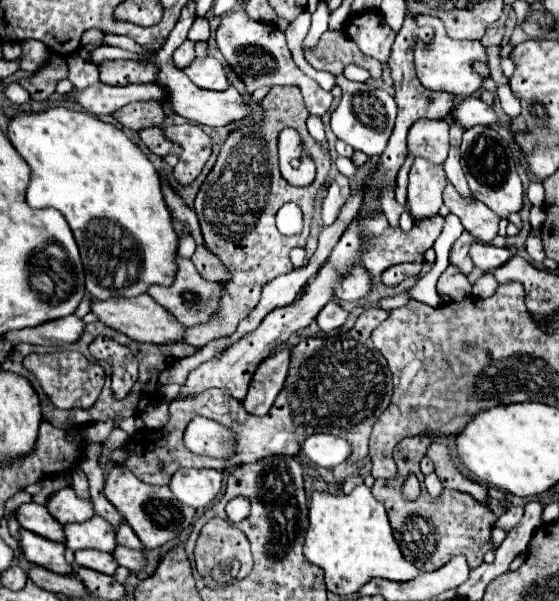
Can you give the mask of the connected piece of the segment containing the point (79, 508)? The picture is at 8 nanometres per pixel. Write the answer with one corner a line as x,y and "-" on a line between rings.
66,487
52,495
46,509
54,519
58,519
62,525
66,523
84,523
94,517
94,507
90,499
80,499
72,487

